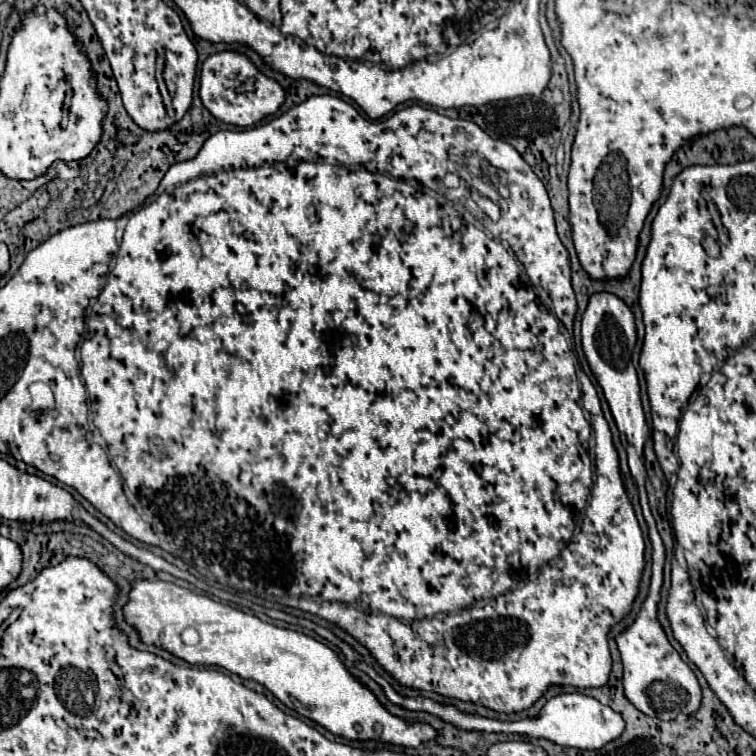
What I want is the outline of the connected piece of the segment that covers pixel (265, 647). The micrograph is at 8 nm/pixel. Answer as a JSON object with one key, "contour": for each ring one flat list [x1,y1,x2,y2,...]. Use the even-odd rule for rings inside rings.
{"contour":[[133,580,129,600,121,610,125,622,137,630,141,642,155,644,189,664,219,666,243,680,255,680,287,708,293,708,335,736,347,740,379,740,403,748,417,748,435,738,431,726,407,724,393,716,371,690,351,678,331,648,303,632,273,626,253,614,161,580],[185,628,197,630,197,644,189,646,181,640],[375,724,383,726,381,734,373,732]]}

